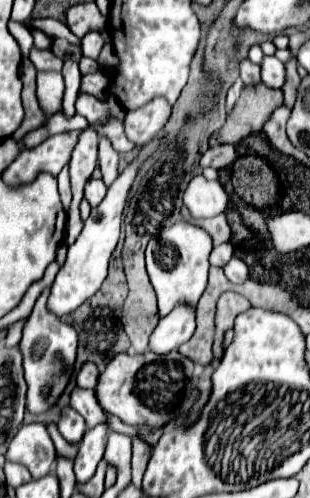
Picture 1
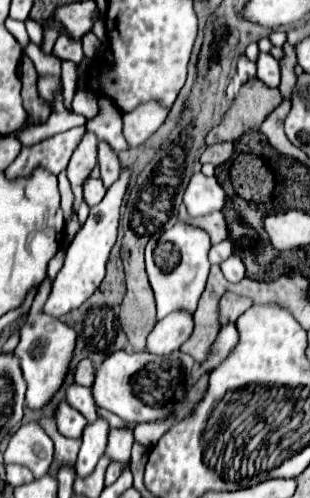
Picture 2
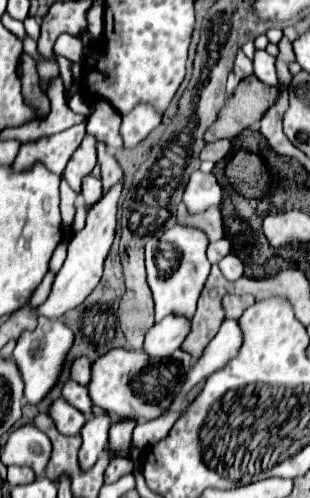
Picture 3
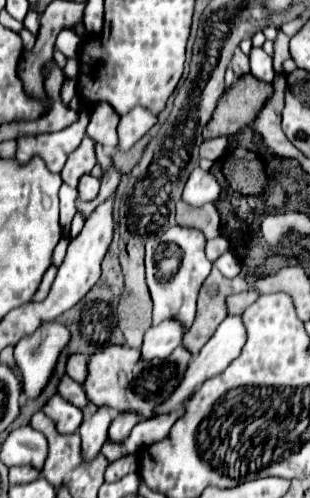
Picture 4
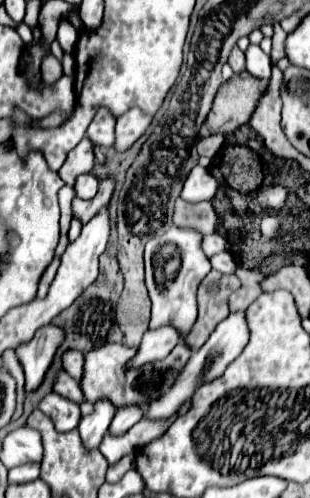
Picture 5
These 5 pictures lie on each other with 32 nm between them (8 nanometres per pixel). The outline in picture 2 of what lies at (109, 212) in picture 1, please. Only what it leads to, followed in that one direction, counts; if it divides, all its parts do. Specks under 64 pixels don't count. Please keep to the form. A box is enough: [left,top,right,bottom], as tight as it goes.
[44,170,130,318]

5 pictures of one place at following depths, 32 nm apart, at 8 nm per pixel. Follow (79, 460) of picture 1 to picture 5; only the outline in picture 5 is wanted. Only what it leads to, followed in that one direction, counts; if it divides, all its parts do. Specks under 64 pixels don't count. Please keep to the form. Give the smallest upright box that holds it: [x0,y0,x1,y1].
[78,398,116,448]

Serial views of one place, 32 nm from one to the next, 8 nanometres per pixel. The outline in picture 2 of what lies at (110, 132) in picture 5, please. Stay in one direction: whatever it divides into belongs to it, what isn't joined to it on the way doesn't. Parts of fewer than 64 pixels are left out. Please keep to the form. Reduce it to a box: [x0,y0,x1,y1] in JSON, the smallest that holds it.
[86,96,128,152]

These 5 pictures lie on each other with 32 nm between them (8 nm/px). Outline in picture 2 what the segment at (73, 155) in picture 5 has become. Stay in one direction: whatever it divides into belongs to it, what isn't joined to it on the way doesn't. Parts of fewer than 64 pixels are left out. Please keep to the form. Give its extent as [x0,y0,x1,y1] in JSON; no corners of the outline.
[66,132,98,210]

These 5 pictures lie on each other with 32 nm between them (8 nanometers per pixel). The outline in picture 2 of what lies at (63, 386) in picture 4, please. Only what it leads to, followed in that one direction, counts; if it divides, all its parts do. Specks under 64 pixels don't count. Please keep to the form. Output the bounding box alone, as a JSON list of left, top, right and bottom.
[66,384,98,422]

